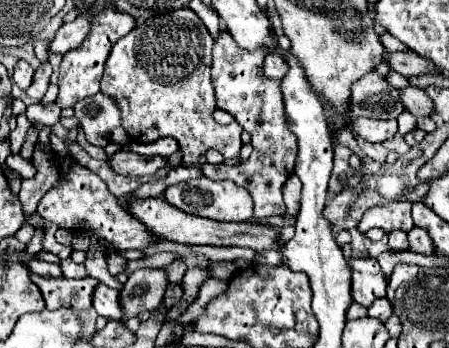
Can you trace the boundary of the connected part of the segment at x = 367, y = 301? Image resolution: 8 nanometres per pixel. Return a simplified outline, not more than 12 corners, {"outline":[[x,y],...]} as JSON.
{"outline":[[352,259],[352,299],[370,307],[386,295],[386,279],[376,259]]}

